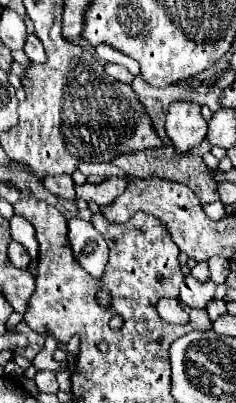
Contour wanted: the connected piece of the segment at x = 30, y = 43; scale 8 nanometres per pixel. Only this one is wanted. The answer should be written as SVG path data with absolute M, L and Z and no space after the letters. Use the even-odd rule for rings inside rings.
M28 34L28 40L26 40L26 48L24 48L24 52L26 52L28 58L34 60L36 64L44 64L44 62L46 62L44 46L42 46L42 42L38 40L38 36L34 36L34 34Z

